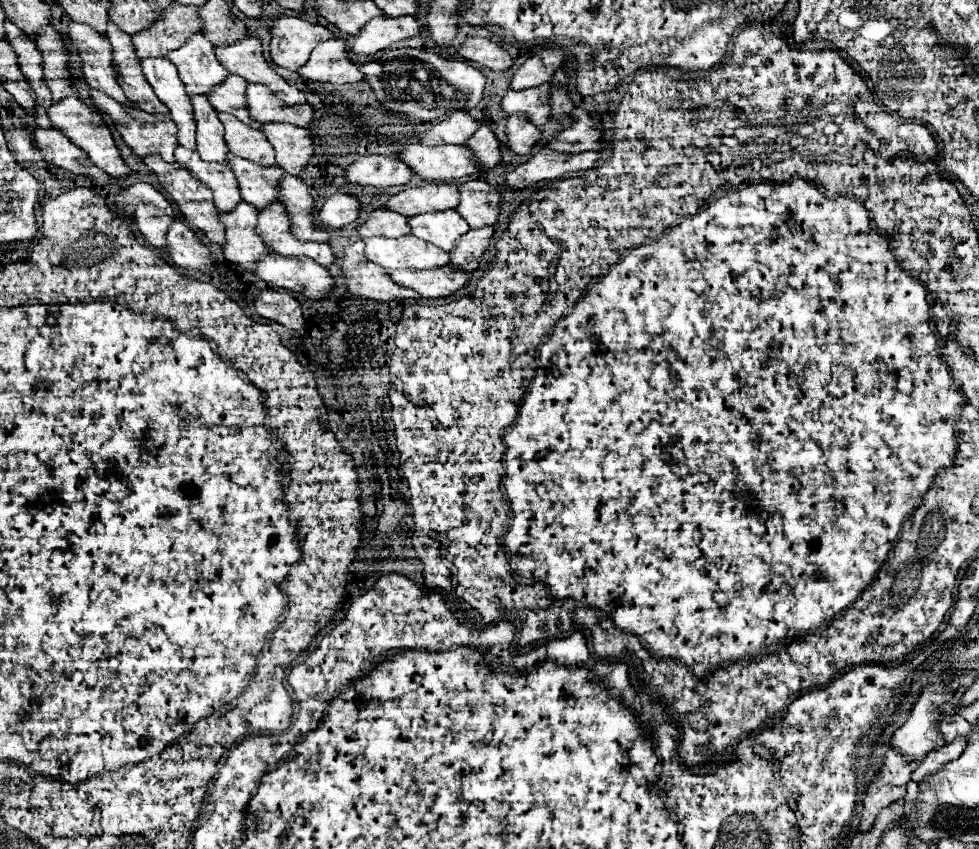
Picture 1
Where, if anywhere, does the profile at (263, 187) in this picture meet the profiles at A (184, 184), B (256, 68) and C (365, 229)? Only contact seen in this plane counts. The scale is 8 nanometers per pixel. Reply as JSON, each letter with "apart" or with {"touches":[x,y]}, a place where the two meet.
{"A":"apart","B":"apart","C":"apart"}

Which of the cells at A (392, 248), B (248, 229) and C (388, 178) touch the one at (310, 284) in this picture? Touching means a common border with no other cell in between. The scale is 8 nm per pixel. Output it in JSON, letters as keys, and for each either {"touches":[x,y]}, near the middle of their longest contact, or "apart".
{"A":"apart","B":{"touches":[260,259]},"C":"apart"}

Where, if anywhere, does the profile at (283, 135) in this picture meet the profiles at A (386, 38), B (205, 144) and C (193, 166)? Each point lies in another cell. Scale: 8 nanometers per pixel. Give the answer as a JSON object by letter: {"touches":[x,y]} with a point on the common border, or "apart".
{"A":"apart","B":"apart","C":"apart"}

